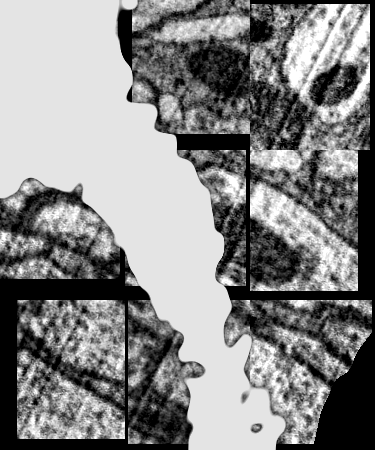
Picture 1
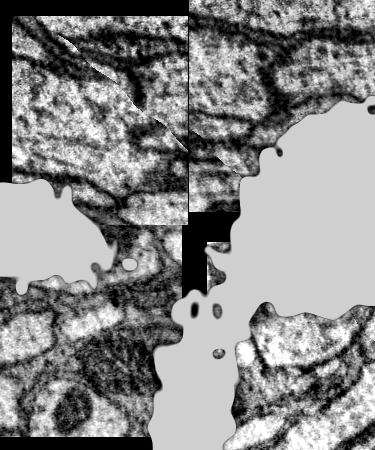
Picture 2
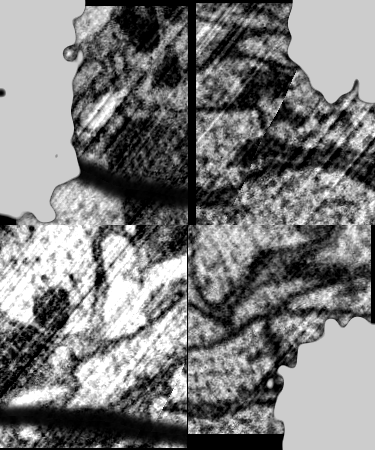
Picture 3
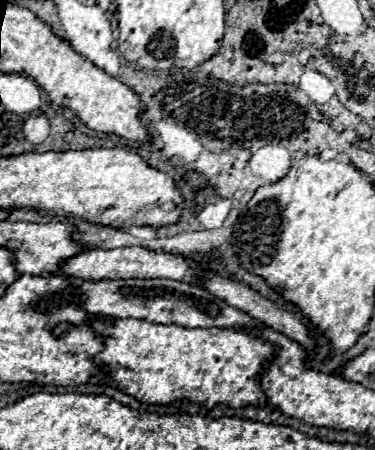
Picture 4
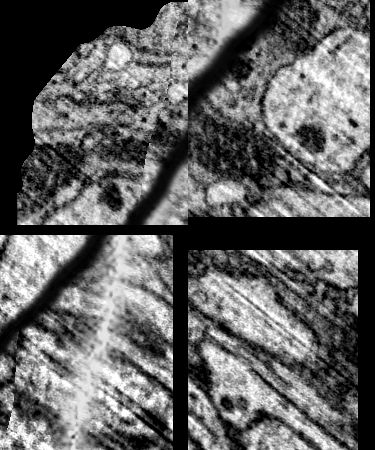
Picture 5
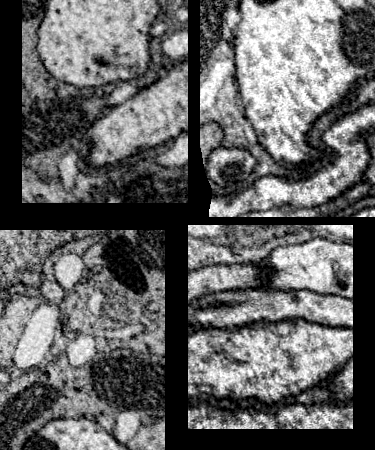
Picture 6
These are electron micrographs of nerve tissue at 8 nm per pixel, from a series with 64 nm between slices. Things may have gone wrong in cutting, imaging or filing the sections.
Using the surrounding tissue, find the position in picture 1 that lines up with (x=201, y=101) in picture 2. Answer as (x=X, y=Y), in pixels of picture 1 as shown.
(x=117, y=305)

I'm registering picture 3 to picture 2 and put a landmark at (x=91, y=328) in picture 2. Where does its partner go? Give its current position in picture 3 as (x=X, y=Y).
(x=46, y=389)

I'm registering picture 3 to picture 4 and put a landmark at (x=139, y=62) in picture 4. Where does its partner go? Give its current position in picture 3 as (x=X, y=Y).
(x=68, y=335)

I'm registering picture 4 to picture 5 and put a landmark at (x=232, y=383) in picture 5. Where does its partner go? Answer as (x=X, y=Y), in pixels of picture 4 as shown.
(x=64, y=249)

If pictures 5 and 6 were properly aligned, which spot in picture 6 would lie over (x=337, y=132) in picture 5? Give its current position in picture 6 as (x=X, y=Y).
(x=117, y=38)

